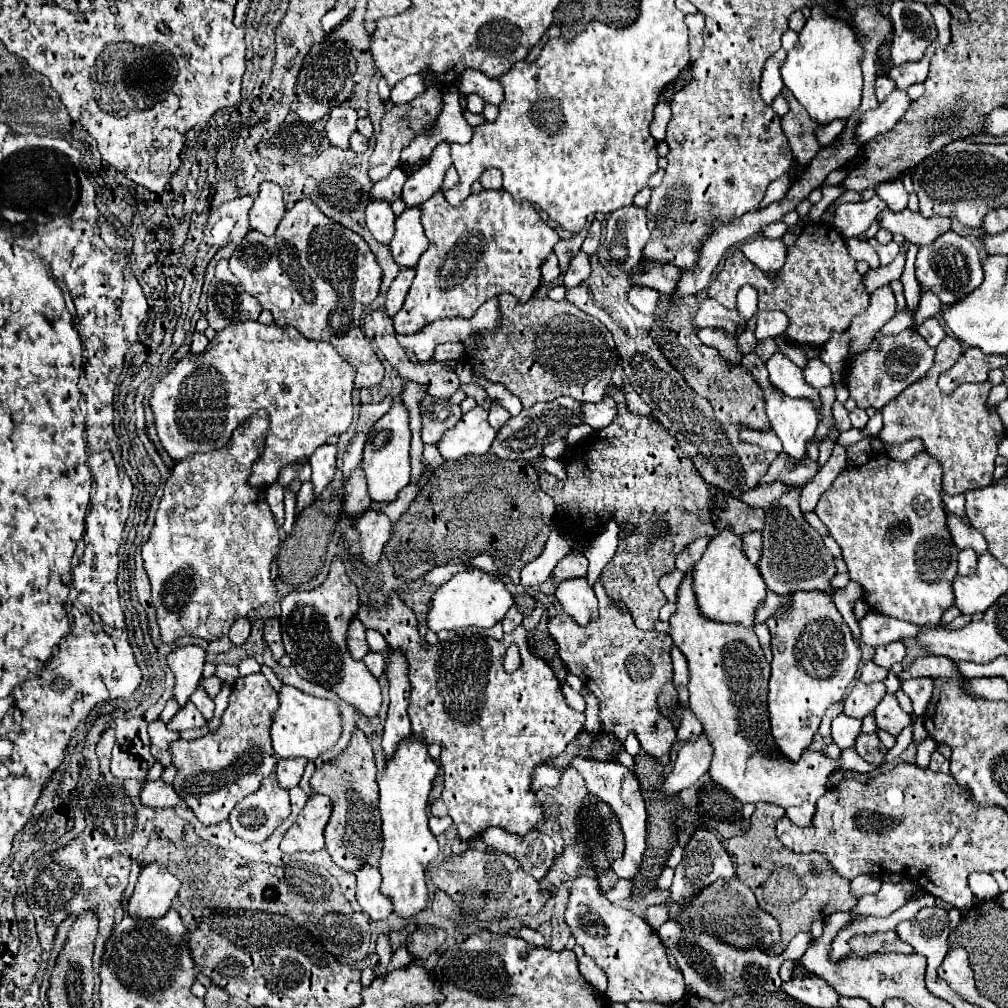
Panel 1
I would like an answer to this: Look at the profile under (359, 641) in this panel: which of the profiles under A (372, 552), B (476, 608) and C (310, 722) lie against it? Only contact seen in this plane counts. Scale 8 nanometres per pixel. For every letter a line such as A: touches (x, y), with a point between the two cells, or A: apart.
A: apart
B: apart
C: apart

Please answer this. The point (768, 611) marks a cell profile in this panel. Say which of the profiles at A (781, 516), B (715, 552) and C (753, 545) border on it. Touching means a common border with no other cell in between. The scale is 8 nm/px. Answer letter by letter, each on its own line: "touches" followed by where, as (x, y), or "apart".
A: touches (779, 593)
B: touches (758, 606)
C: apart

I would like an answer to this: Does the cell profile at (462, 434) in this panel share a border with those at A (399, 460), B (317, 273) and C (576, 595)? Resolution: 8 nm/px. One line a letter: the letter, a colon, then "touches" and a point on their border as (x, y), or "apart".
A: apart
B: apart
C: apart

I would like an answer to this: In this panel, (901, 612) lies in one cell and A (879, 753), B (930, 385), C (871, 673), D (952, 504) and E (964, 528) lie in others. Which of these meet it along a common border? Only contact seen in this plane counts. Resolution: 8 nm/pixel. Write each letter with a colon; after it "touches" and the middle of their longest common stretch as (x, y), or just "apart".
A: apart
B: touches (939, 467)
C: apart
D: touches (943, 503)
E: touches (950, 532)

